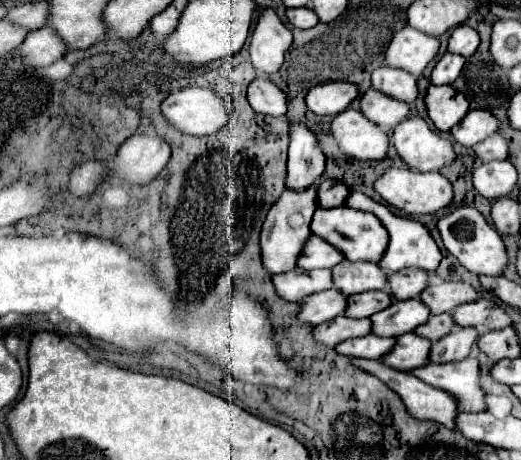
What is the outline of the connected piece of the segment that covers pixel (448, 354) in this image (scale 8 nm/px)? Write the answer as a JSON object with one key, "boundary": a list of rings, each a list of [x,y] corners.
{"boundary":[[[454,329],[446,337],[432,343],[434,363],[462,361],[472,353],[476,339],[480,339],[480,333],[476,329]]]}

